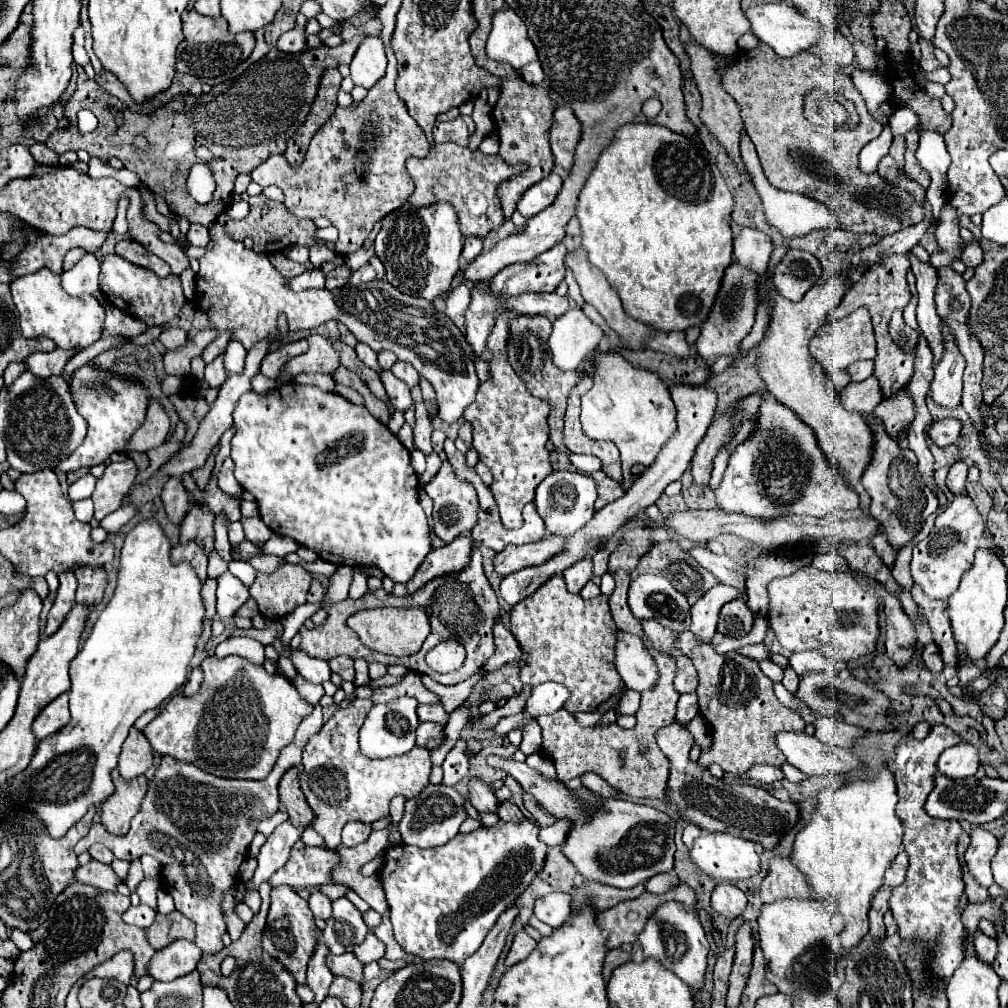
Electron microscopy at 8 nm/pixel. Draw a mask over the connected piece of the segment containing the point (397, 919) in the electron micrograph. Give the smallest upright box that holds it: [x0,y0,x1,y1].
[378,822,548,964]

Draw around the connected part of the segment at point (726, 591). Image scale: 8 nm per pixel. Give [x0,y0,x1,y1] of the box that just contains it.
[690,584,742,642]

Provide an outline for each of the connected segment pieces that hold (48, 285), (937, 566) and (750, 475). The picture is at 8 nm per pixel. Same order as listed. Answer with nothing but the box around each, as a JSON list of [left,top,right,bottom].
[[10,270,104,350],[912,496,984,600],[714,398,862,522]]

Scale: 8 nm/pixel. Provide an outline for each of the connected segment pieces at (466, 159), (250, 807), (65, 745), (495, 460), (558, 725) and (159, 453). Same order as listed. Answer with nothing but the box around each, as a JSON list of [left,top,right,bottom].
[[406,144,524,238],[74,704,324,954],[4,518,206,838],[464,308,552,528],[536,652,678,798],[136,420,186,482]]

